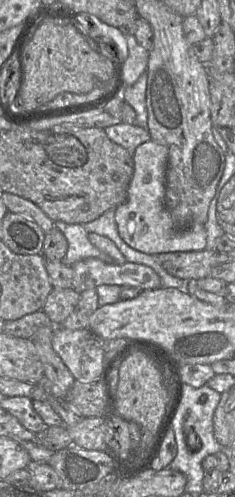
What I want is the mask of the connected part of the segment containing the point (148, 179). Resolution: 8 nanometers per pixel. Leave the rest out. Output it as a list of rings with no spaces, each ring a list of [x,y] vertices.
[[[153,140],[139,145],[133,154],[134,172],[126,201],[115,209],[115,223],[122,240],[133,249],[157,255],[170,252],[202,251],[206,249],[204,224],[177,227],[165,205],[165,177],[168,148]]]

